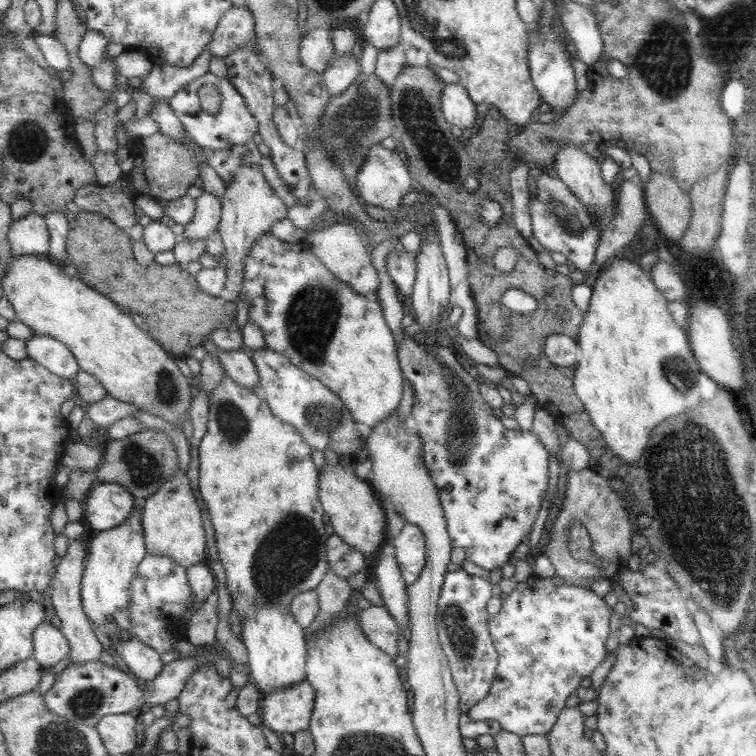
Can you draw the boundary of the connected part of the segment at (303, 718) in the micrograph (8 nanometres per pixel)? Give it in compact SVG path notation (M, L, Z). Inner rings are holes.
M305 679L304 681L298 682L296 685L280 688L271 694L265 695L261 703L261 722L278 735L282 732L288 732L294 736L296 732L310 728L315 704L316 687Z

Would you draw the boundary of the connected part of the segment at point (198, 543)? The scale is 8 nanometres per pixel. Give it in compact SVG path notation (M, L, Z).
M180 469L155 495L143 501L145 542L148 555L161 555L177 560L181 566L189 568L194 564L207 562L207 536L203 528L203 516L199 502L193 496L187 473Z

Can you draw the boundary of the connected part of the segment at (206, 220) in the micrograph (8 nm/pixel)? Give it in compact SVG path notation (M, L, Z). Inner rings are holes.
M203 191L196 198L196 213L193 220L185 225L181 238L190 240L206 240L218 230L222 219L222 201L216 194Z

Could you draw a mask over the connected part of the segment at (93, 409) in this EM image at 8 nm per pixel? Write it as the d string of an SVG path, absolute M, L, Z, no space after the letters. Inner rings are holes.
M107 396L99 402L87 405L85 413L95 427L109 429L118 421L134 418L137 413L142 412L133 405Z

